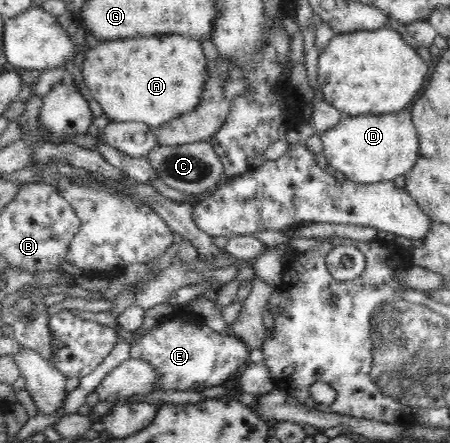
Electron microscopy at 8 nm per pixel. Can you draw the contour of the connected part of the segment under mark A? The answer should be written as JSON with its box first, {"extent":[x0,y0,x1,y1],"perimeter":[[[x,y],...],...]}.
{"extent":[81,33,208,129],"perimeter":[[[167,33],[98,42],[85,50],[81,74],[92,97],[101,104],[110,122],[140,122],[158,129],[171,119],[193,112],[203,96],[208,65],[202,43],[185,35]]]}

